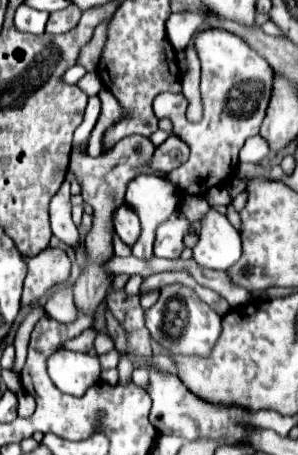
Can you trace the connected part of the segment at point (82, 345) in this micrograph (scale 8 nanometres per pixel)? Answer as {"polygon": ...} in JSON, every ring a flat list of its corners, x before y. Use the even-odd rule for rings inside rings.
{"polygon":[[90,328,88,332,82,332,80,336,68,340,68,344,64,344,64,348,76,350,76,352,90,352,94,348,94,340,96,340,96,330]]}

